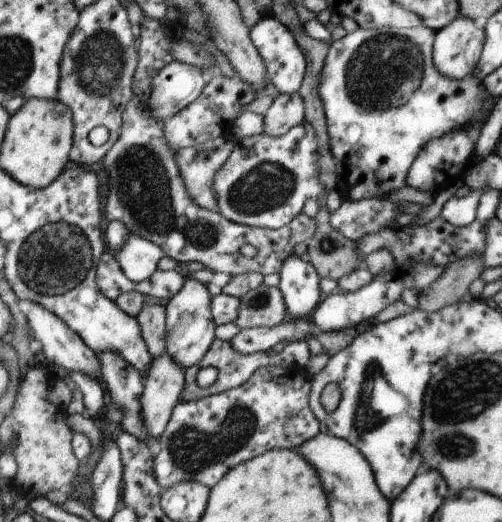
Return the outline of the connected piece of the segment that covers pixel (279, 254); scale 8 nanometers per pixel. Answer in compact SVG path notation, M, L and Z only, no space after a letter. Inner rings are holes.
M143 18L137 28L137 49L138 49L138 64L137 74L135 75L135 96L131 102L127 104L125 114L123 116L123 126L121 136L115 143L115 146L107 153L105 159L102 160L104 168L108 173L108 199L106 202L107 218L110 221L123 221L130 232L143 237L145 240L151 241L162 249L162 254L179 262L199 262L204 268L211 272L223 272L227 276L235 276L237 274L273 274L279 272L282 267L282 262L287 258L287 240L289 240L289 254L292 254L295 244L307 243L315 232L315 222L307 217L304 213L299 213L290 223L285 224L278 229L265 229L261 227L248 227L240 225L234 221L227 220L217 211L210 211L204 208L199 208L199 205L189 195L186 185L183 184L182 176L179 176L178 163L175 160L175 151L171 150L167 144L164 126L153 120L149 116L147 110L147 100L150 98L151 83L153 76L159 70L174 60L170 53L170 44L172 35L165 38L162 21L151 20L151 18ZM243 245L250 245L257 250L256 255L252 258L244 257L240 252Z

